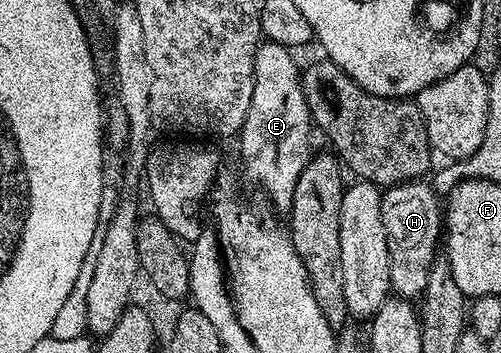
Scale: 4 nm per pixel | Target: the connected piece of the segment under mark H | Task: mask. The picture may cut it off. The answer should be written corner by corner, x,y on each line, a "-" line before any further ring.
418,179
388,186
381,197
380,215
387,234
388,265
391,267
389,284
396,296
406,299
418,298
426,289
427,277
430,275
433,262
437,259
443,233
443,209
440,200
437,201
434,191
425,183
427,182

